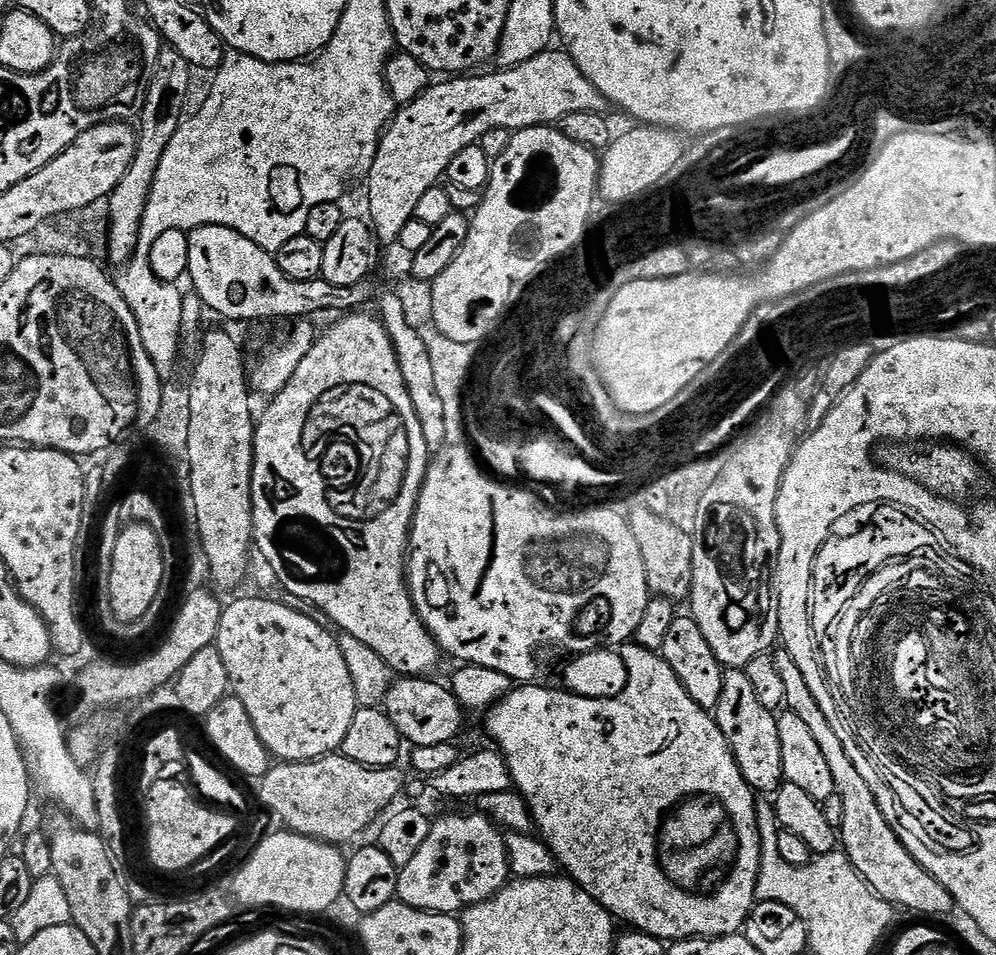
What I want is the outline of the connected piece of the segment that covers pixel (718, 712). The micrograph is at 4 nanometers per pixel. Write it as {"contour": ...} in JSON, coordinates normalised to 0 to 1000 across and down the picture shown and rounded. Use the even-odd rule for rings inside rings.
{"contour":[[[732,699],[728,703],[725,714],[725,731],[717,743],[719,759],[725,764],[737,794],[741,798],[741,806],[745,806],[745,815],[760,831],[777,831],[788,820],[785,802],[785,773],[781,773],[781,753],[765,735],[761,735],[761,727],[757,727],[757,718],[753,715],[750,703]]]}

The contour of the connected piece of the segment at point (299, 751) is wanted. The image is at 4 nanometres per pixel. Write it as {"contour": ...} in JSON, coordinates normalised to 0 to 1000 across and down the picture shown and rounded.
{"contour":[[[245,624],[242,628],[235,629],[234,632],[226,631],[224,639],[215,677],[219,681],[223,693],[227,693],[227,706],[232,724],[243,735],[243,739],[247,739],[247,745],[250,746],[255,756],[255,764],[259,764],[259,773],[263,773],[270,788],[281,798],[317,796],[333,788],[340,788],[343,777],[351,765],[351,756],[355,756],[355,748],[359,740],[355,725],[355,710],[351,710],[347,689],[343,689],[340,669],[336,665],[333,667],[334,663],[330,659],[319,655],[315,647],[307,647],[307,643],[299,643],[299,639],[291,639],[291,635],[282,632],[277,626],[264,628],[261,624]]]}

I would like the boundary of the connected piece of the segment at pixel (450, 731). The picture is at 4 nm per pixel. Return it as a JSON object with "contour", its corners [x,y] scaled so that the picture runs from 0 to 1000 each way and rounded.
{"contour":[[[402,710],[395,715],[394,720],[390,724],[390,730],[384,738],[390,751],[400,760],[403,772],[407,776],[411,775],[414,781],[440,781],[441,779],[455,778],[462,766],[462,761],[466,758],[467,742],[463,741],[461,733],[454,725],[453,719],[437,716],[434,710]]]}

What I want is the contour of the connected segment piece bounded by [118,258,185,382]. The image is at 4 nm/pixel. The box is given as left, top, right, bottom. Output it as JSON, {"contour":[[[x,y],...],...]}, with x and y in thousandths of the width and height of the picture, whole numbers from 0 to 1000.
{"contour":[[[149,270],[141,271],[134,271],[121,284],[126,285],[118,289],[118,301],[143,346],[147,371],[151,371],[162,399],[169,400],[174,397],[173,388],[177,385],[177,376],[181,373],[181,356],[185,352],[183,325],[186,307],[180,306],[176,296],[161,293],[152,282]]]}

